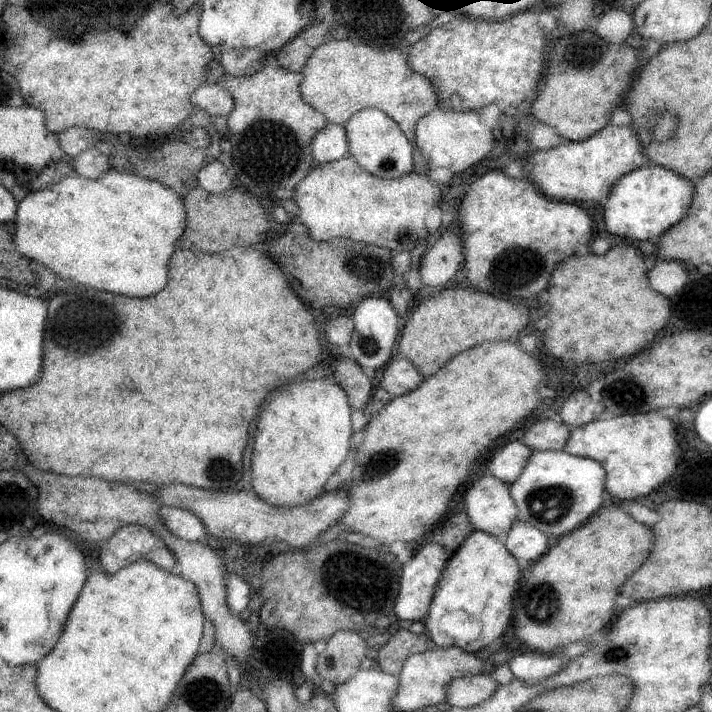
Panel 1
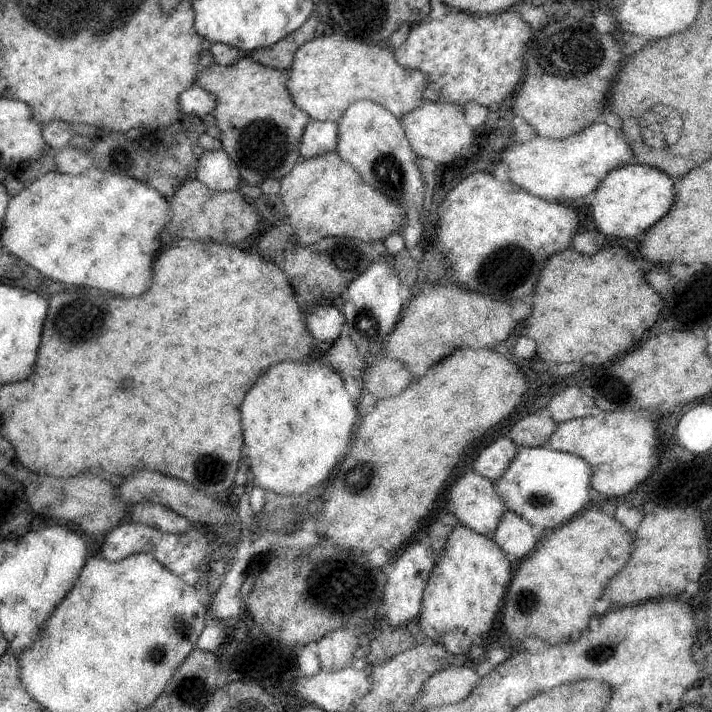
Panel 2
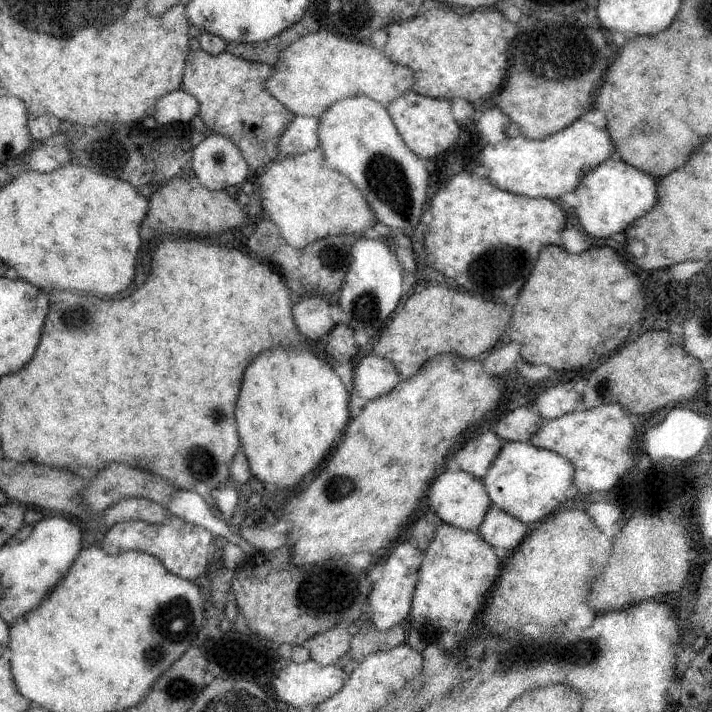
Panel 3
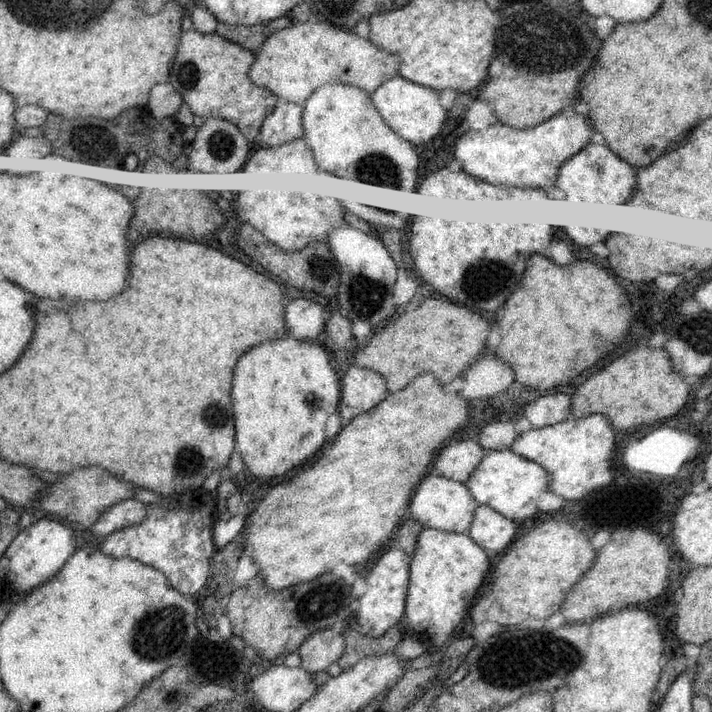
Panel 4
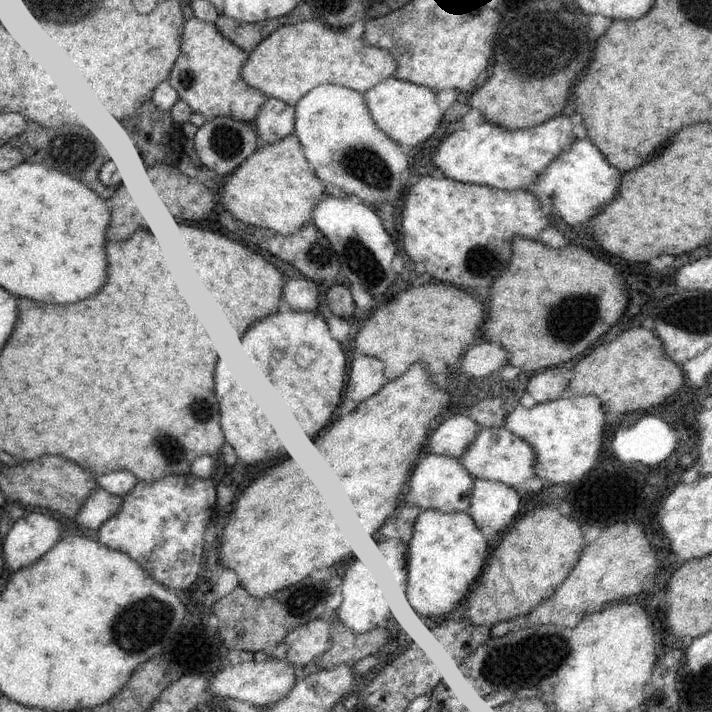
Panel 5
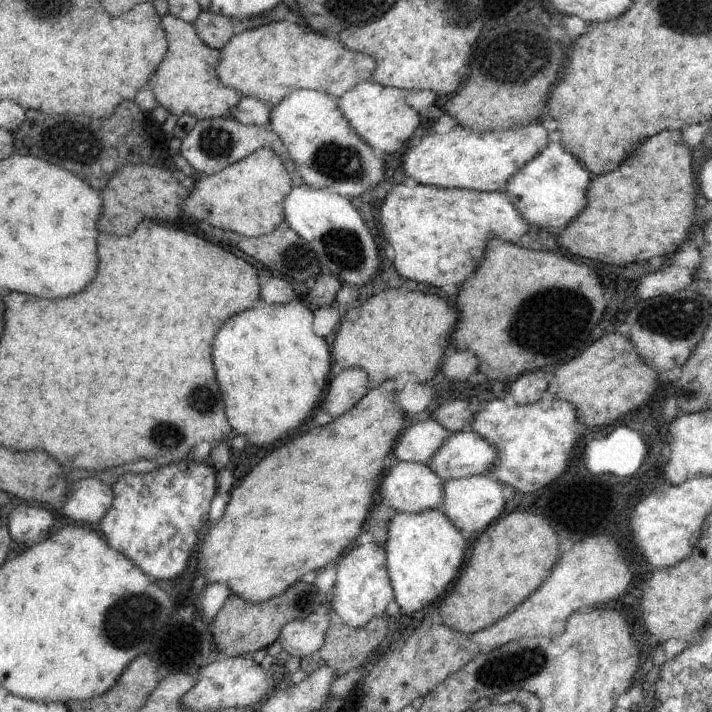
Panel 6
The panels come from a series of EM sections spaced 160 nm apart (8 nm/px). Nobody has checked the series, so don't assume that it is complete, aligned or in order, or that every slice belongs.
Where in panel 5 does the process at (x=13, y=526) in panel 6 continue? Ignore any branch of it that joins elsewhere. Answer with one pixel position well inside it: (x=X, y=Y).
(x=29, y=539)

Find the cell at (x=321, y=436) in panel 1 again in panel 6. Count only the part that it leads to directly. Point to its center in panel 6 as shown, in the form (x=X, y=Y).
(x=272, y=368)

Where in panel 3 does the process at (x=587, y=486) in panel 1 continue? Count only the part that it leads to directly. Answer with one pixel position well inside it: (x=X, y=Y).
(x=525, y=481)

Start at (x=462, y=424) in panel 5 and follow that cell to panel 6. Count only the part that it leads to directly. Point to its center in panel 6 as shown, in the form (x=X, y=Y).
(x=418, y=444)

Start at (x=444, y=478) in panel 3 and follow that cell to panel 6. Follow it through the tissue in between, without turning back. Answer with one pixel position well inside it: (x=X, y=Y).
(x=409, y=488)

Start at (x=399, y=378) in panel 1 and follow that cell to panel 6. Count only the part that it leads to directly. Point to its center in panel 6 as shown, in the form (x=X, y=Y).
(x=345, y=390)

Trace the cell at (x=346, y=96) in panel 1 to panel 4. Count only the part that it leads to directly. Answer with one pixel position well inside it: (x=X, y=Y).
(x=293, y=63)

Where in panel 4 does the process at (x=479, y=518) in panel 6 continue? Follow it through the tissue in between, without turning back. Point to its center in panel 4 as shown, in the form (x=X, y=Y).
(x=492, y=531)

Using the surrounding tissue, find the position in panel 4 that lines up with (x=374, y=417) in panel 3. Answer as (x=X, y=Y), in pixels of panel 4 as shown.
(x=373, y=426)

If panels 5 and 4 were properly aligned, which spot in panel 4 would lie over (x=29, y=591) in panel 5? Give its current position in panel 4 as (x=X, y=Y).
(x=34, y=596)

